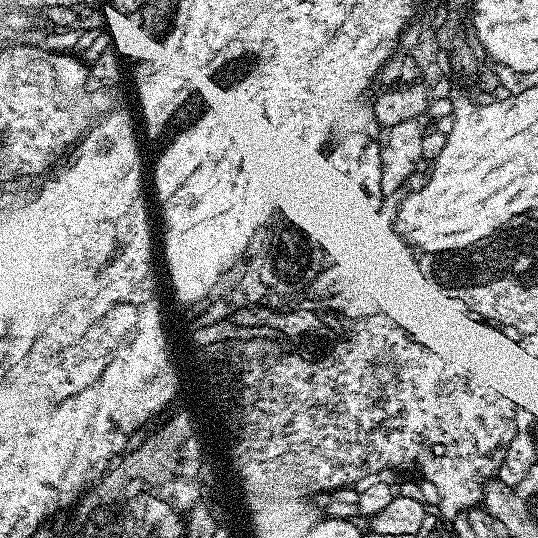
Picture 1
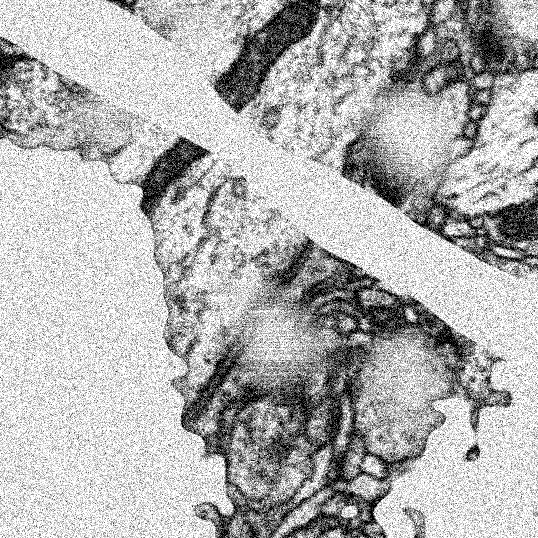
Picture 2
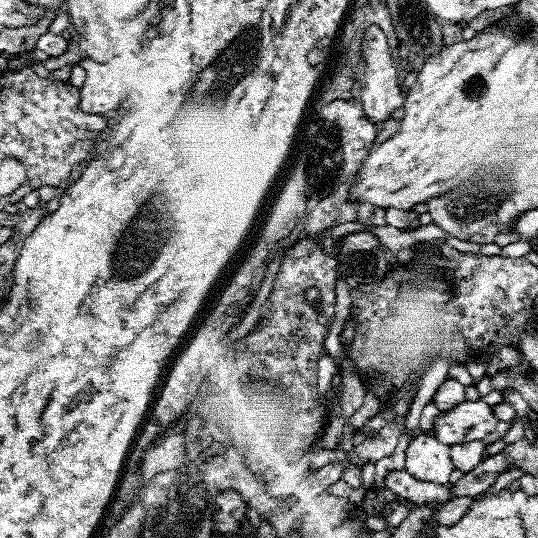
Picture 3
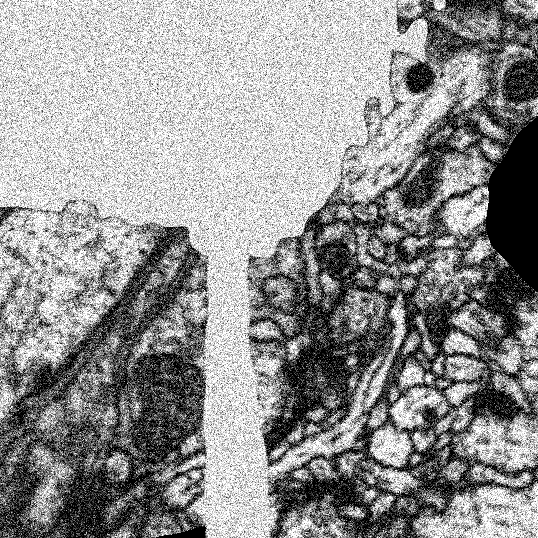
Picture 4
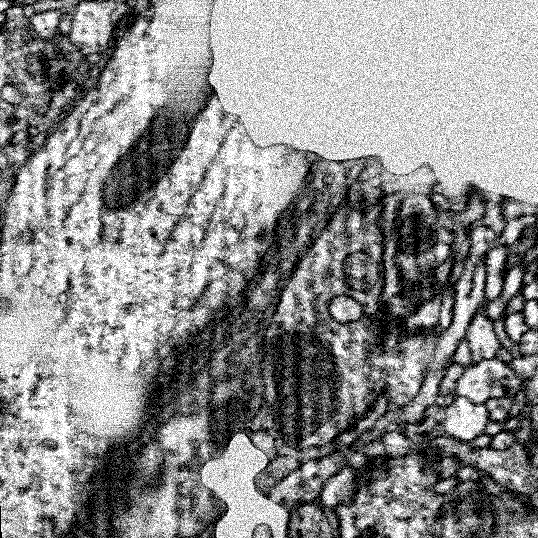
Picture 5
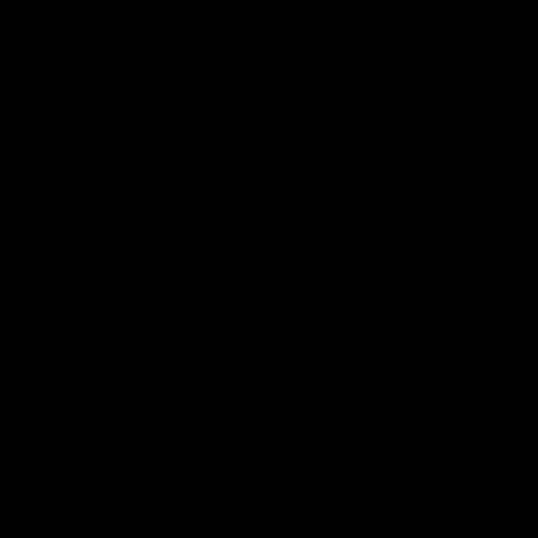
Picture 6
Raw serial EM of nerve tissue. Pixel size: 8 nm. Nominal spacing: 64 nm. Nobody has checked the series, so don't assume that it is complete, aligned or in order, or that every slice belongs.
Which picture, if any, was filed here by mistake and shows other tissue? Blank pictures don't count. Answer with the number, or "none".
none

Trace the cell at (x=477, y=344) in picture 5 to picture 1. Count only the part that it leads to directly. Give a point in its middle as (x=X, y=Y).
(x=378, y=496)

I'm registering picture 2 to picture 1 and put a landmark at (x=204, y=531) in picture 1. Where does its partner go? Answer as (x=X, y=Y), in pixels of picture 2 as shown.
(x=239, y=519)

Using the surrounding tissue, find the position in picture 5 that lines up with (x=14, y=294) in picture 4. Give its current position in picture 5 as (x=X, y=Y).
(x=154, y=278)

